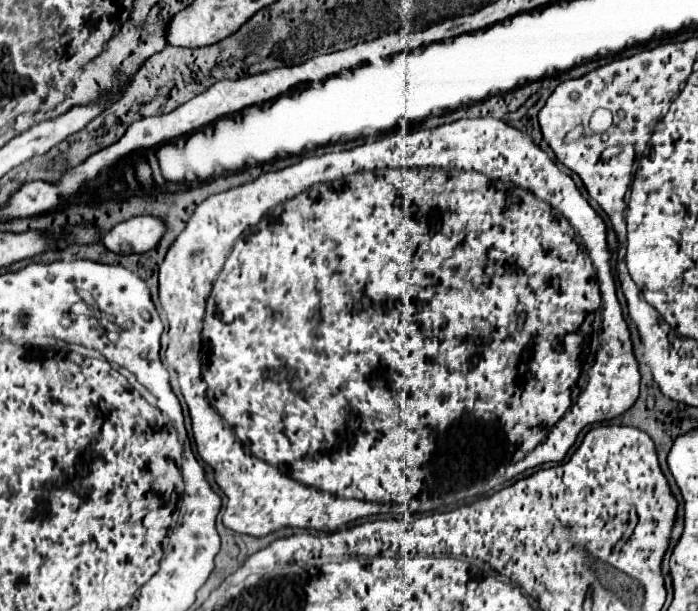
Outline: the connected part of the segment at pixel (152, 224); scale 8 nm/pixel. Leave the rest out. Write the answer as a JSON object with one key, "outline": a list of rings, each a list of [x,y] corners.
{"outline":[[[145,214],[113,226],[109,232],[103,234],[103,244],[105,248],[117,254],[121,252],[123,244],[129,244],[131,252],[141,254],[141,252],[153,250],[165,232],[167,232],[167,224],[163,224],[159,216]]]}

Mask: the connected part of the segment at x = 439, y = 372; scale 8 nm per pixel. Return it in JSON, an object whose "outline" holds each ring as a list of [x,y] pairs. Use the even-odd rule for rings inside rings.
{"outline":[[[461,118],[431,130],[417,130],[409,134],[393,132],[393,136],[387,134],[381,140],[367,142],[351,150],[331,152],[323,156],[307,156],[293,166],[275,172],[265,172],[253,182],[209,196],[203,204],[199,204],[197,212],[189,218],[185,230],[173,242],[165,262],[159,268],[159,302],[167,314],[169,338],[171,338],[165,358],[179,372],[179,386],[189,406],[189,414],[193,422],[191,426],[193,426],[193,436],[197,442],[199,456],[209,466],[213,466],[215,480],[227,496],[227,510],[223,514],[223,524],[235,532],[251,534],[251,536],[265,536],[283,526],[307,528],[307,530],[309,528],[335,530],[363,516],[389,514],[393,512],[393,506],[397,514],[399,504],[403,504],[401,512],[413,514],[413,512],[429,512],[447,504],[457,504],[463,498],[481,496],[499,484],[499,480],[491,480],[491,478],[501,466],[507,466],[507,482],[509,482],[511,478],[525,472],[527,468],[535,468],[545,462],[561,462],[567,450],[573,446],[577,434],[585,426],[611,420],[623,414],[627,408],[631,408],[631,404],[639,396],[641,374],[637,368],[637,360],[633,356],[629,328],[623,320],[623,312],[615,294],[615,280],[611,274],[609,258],[611,254],[607,248],[605,222],[579,194],[571,176],[561,172],[557,164],[537,144],[533,144],[529,134],[497,118]],[[325,180],[327,182],[333,180],[333,182],[319,184]],[[211,286],[213,286],[213,308],[207,308],[205,314],[205,300],[211,292]],[[581,384],[583,384],[583,392],[579,392],[579,398],[575,400],[575,404],[571,404],[573,388]],[[375,474],[379,486],[377,488],[379,502],[375,496]]]}

